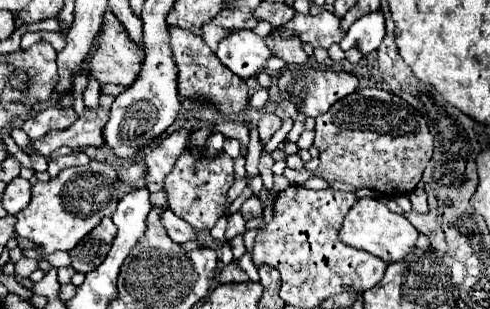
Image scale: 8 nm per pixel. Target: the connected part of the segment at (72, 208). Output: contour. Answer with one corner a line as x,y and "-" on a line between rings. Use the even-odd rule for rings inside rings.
94,159
86,167
68,167
58,177
32,185
32,201
16,215
16,233
40,245
44,253
72,251
102,217
110,217
116,211
120,193
122,183
112,165

